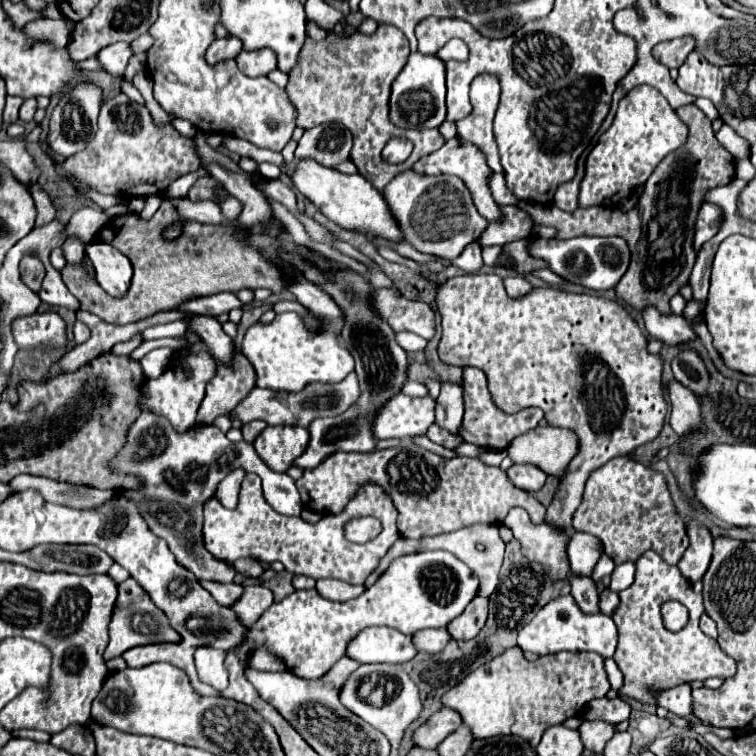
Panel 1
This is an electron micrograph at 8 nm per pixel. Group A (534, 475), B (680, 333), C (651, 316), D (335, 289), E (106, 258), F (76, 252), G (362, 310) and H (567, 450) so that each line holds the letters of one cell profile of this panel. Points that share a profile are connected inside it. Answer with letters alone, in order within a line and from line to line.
A
B C
D G
E
F
H

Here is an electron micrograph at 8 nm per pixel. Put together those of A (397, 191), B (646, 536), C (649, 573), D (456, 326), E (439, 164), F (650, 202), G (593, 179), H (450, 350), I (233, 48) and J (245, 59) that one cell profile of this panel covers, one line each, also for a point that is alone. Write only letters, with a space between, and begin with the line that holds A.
A
B
C
D H
E
F
G
I
J

